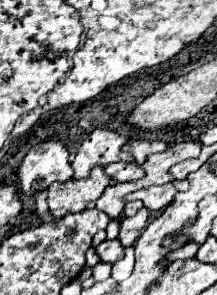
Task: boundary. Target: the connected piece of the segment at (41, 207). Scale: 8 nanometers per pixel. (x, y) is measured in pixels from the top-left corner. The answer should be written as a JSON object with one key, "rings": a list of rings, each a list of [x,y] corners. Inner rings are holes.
{"rings":[[[43,190],[39,192],[39,194],[35,194],[36,197],[36,215],[41,220],[53,220],[53,216],[49,214],[49,210],[47,210],[47,190]]]}

